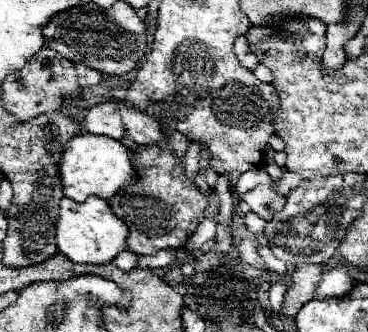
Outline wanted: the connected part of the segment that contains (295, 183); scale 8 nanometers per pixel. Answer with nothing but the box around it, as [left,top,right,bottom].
[275,173,301,193]

